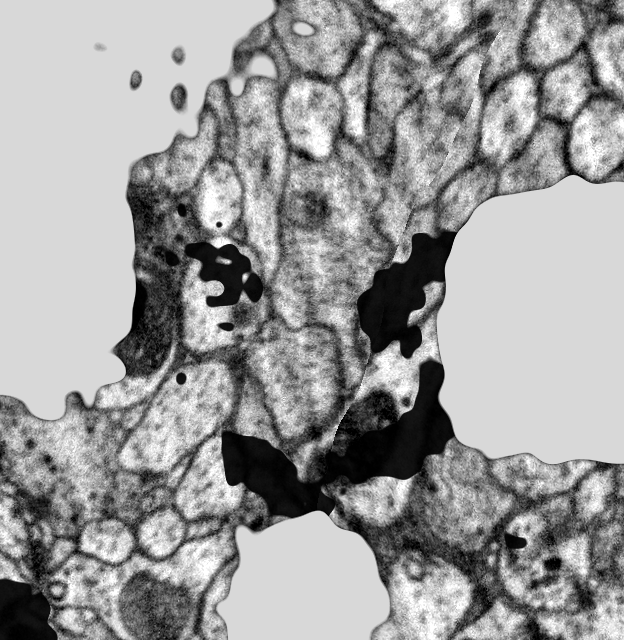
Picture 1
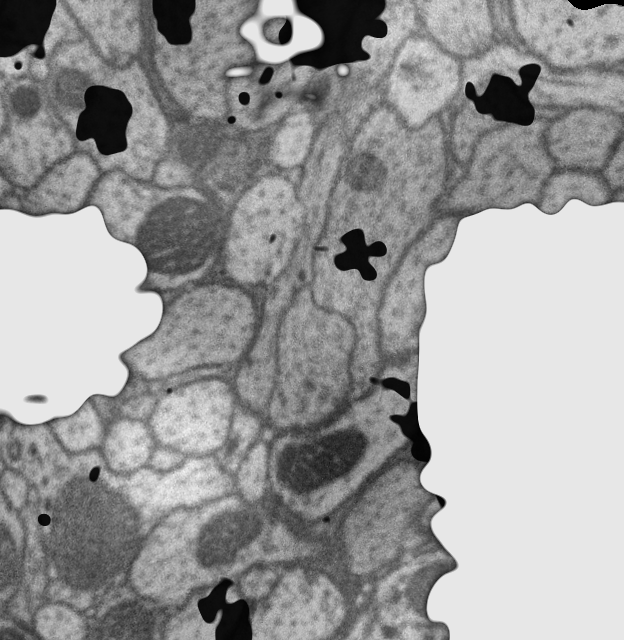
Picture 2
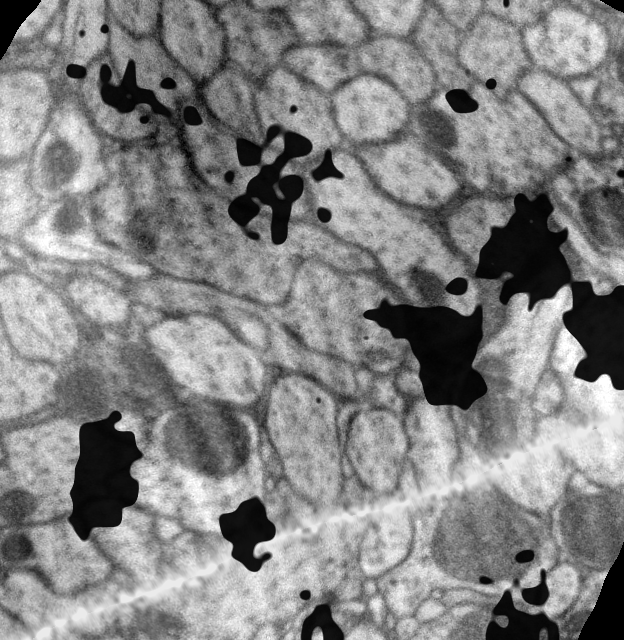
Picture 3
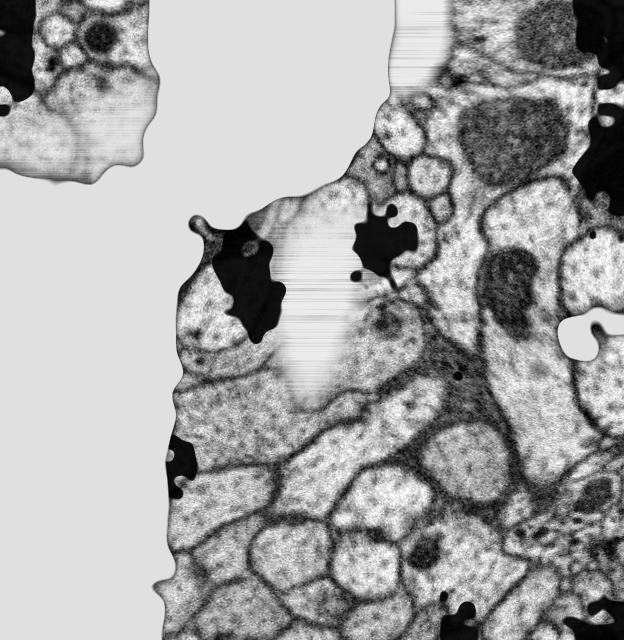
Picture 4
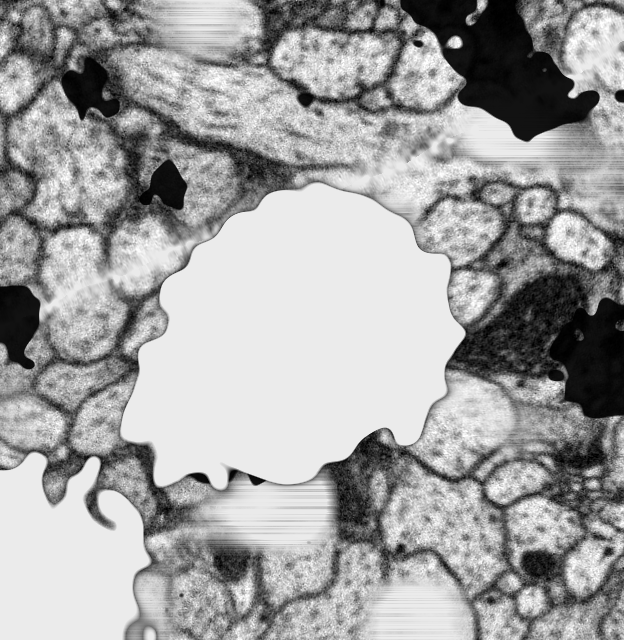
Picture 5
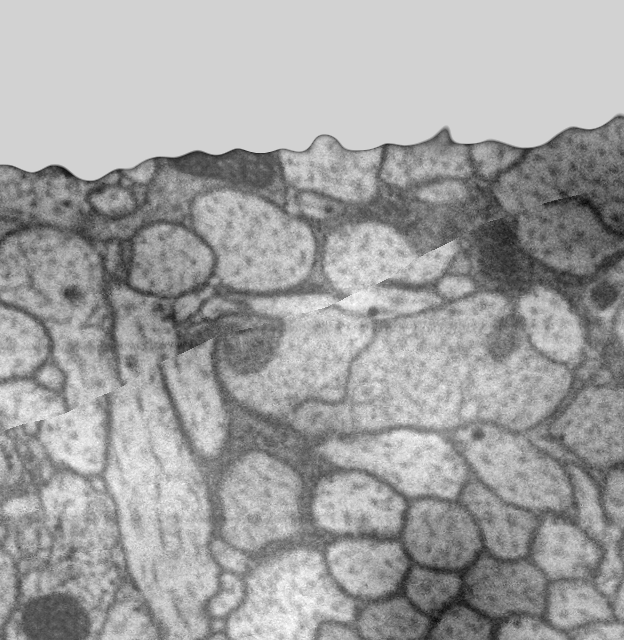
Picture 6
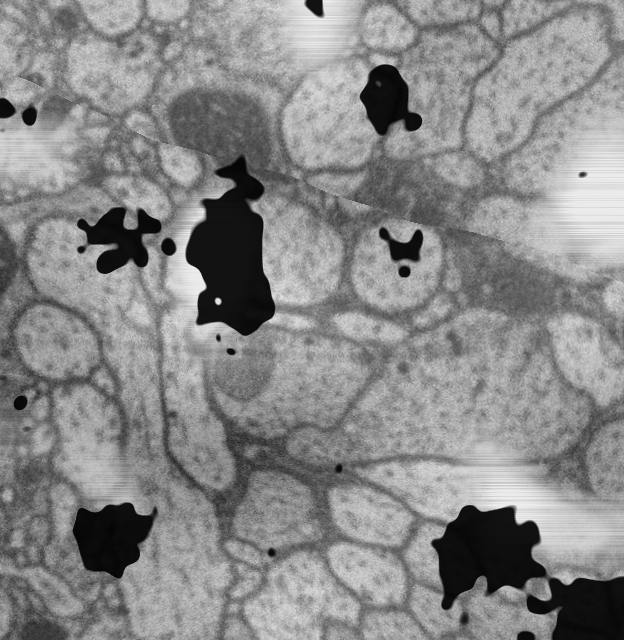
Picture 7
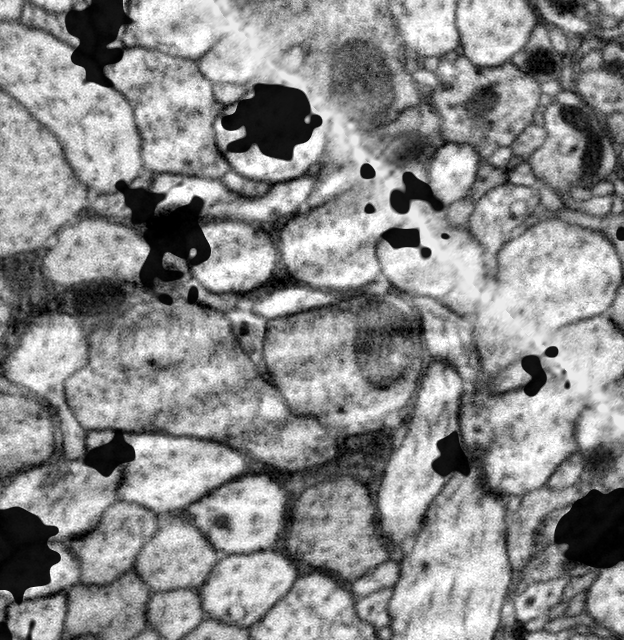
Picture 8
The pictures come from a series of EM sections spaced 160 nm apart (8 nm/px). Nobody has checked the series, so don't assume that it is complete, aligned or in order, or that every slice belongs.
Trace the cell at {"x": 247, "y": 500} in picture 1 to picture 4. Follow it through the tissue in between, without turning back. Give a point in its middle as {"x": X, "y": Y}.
{"x": 376, "y": 286}

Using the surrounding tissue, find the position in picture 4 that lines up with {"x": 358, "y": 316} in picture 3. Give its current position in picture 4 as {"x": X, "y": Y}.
{"x": 362, "y": 340}

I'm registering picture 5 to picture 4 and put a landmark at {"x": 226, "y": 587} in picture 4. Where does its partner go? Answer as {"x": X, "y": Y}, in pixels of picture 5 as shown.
{"x": 49, "y": 372}

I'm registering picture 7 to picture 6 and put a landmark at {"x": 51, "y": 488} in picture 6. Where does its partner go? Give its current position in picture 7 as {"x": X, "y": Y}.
{"x": 45, "y": 506}

